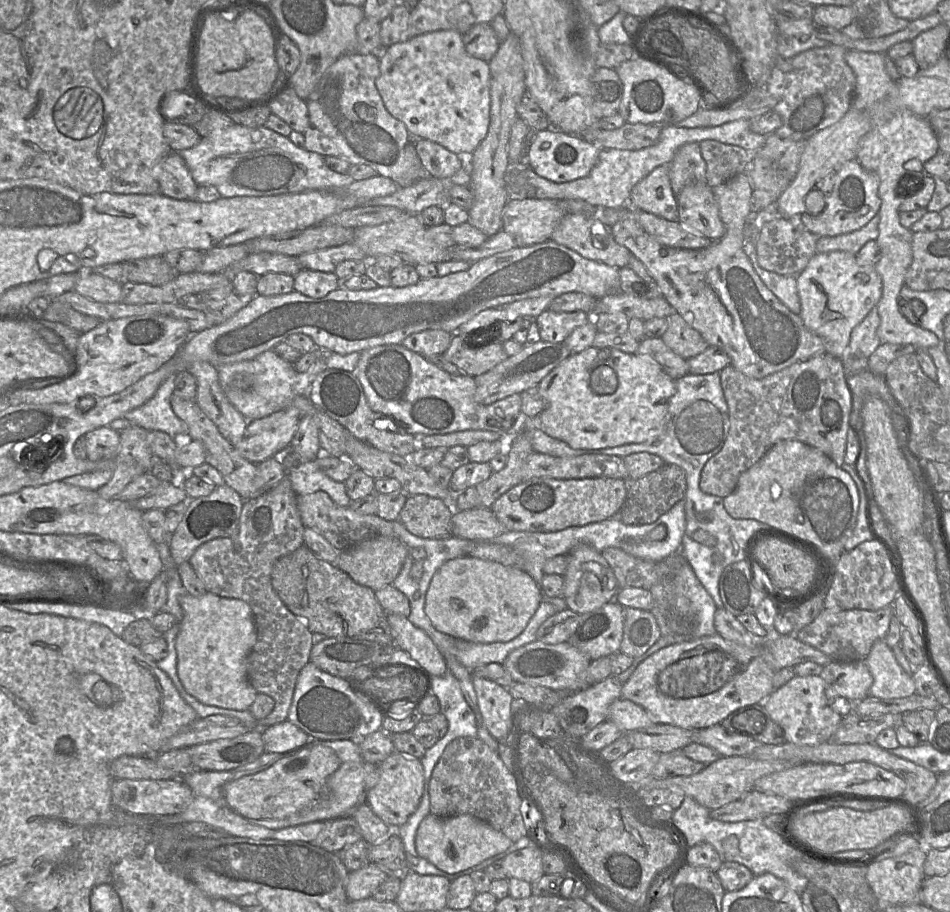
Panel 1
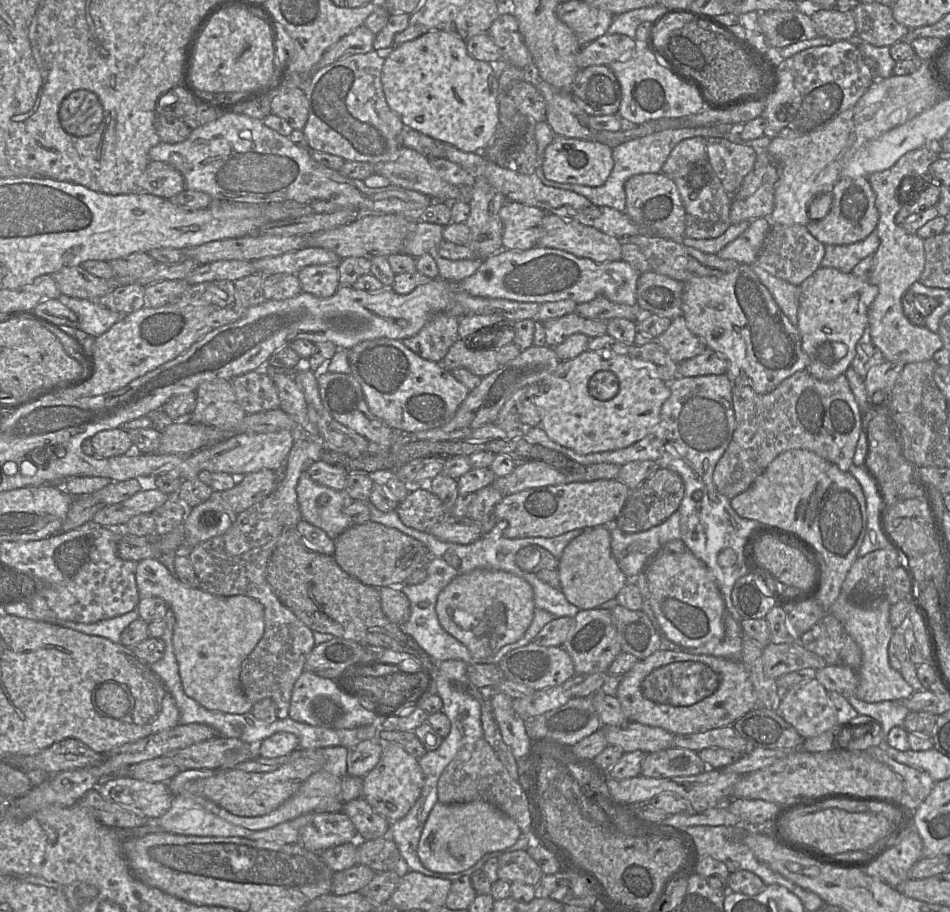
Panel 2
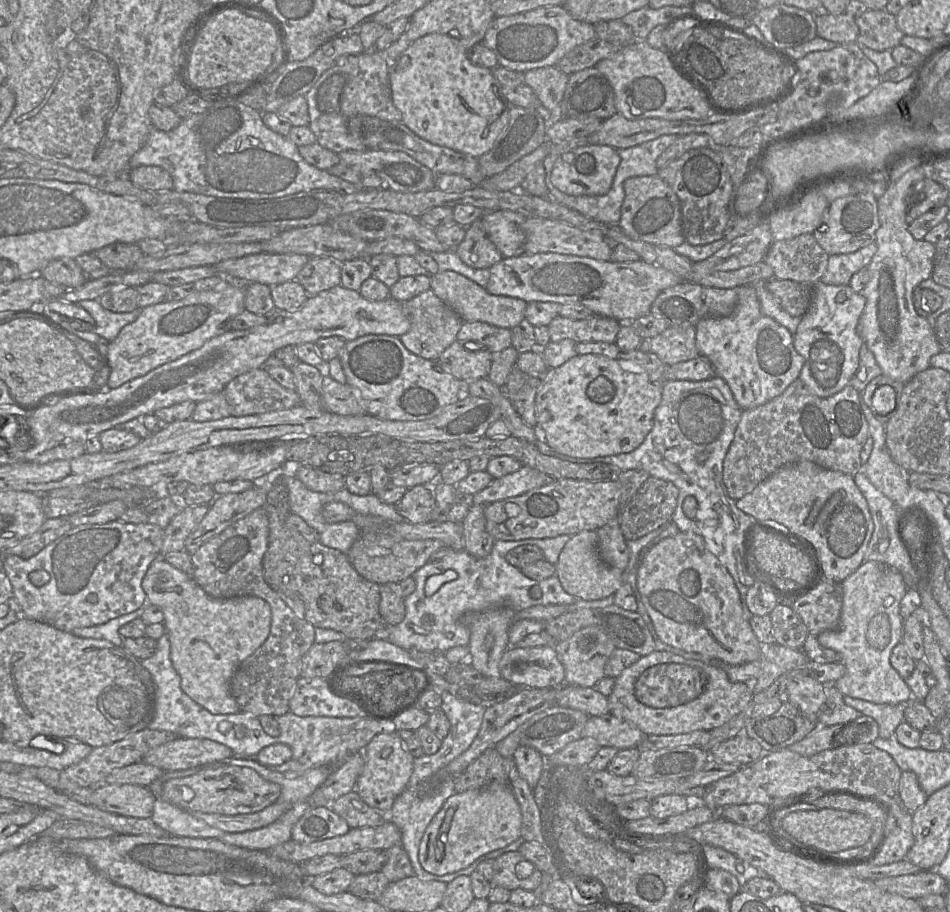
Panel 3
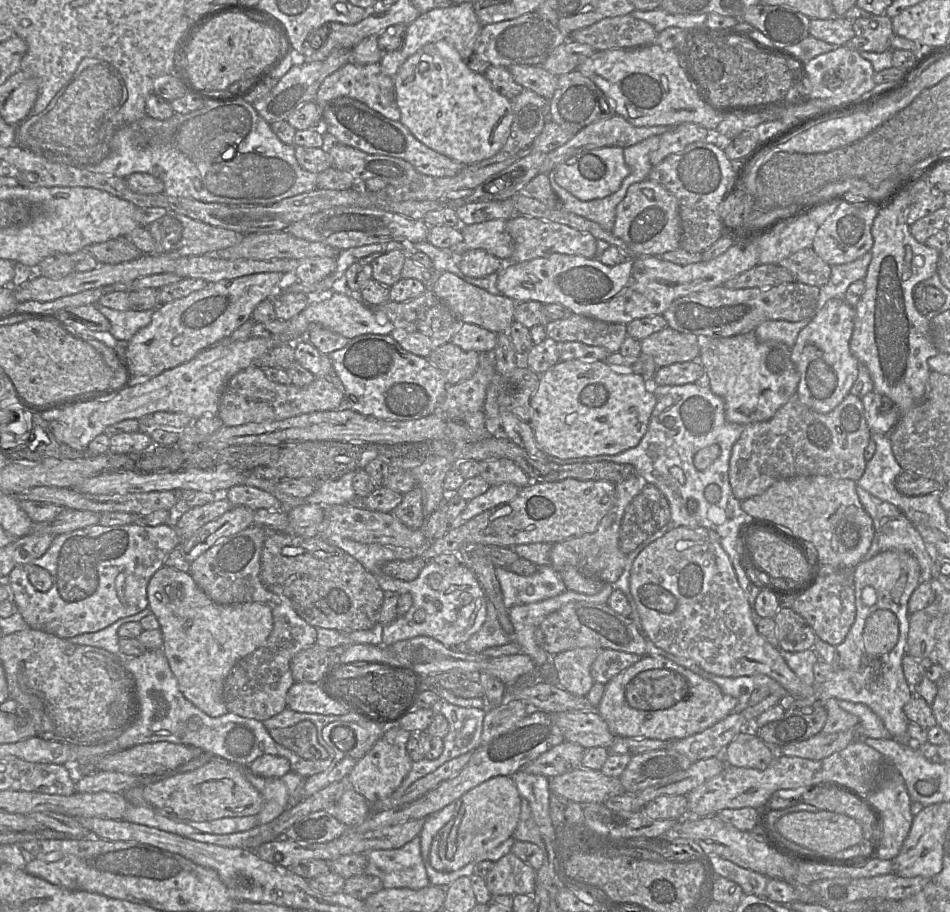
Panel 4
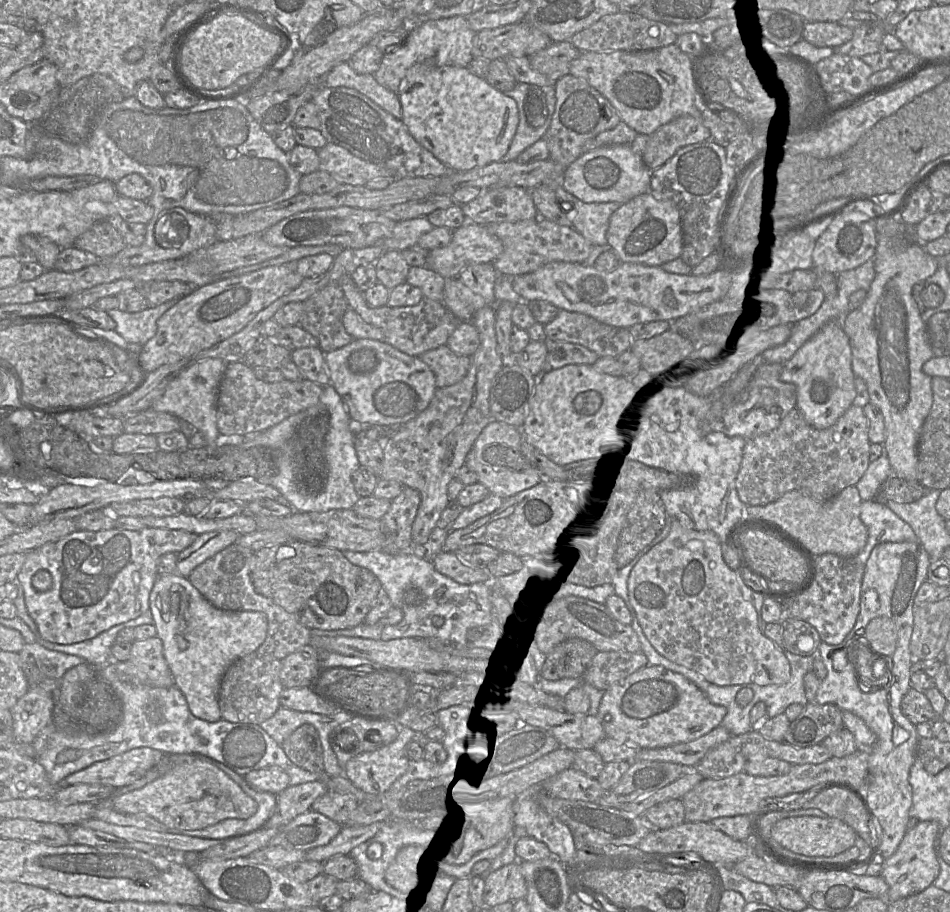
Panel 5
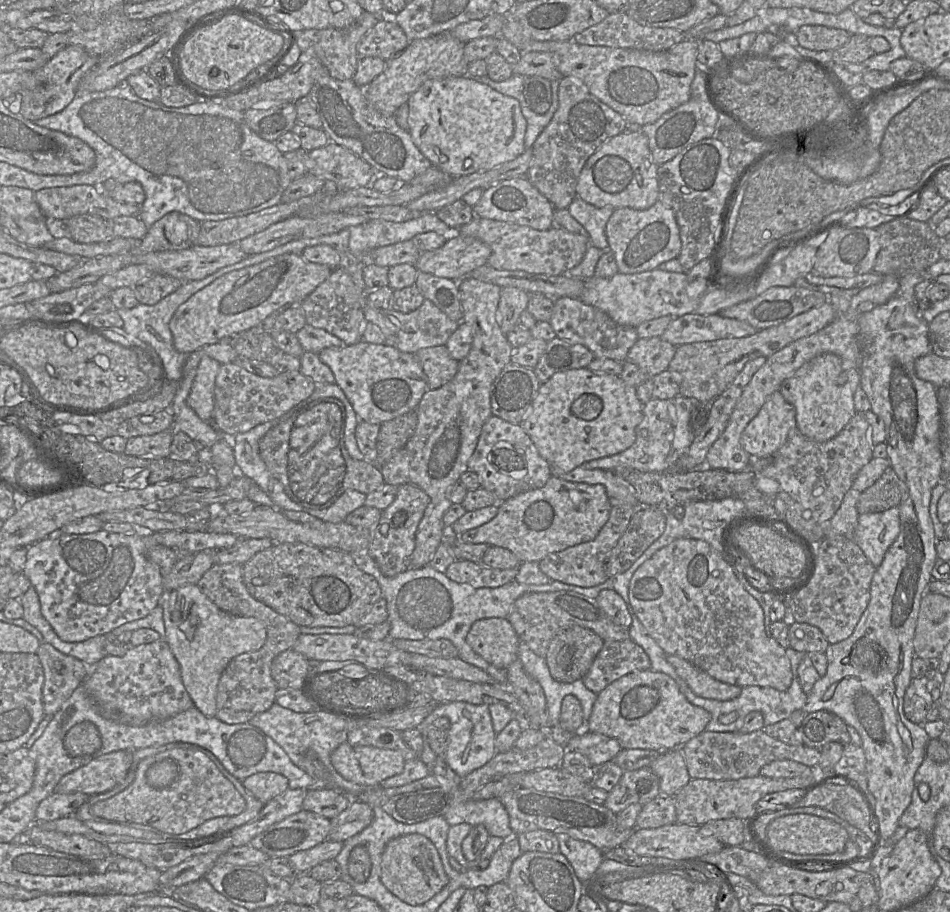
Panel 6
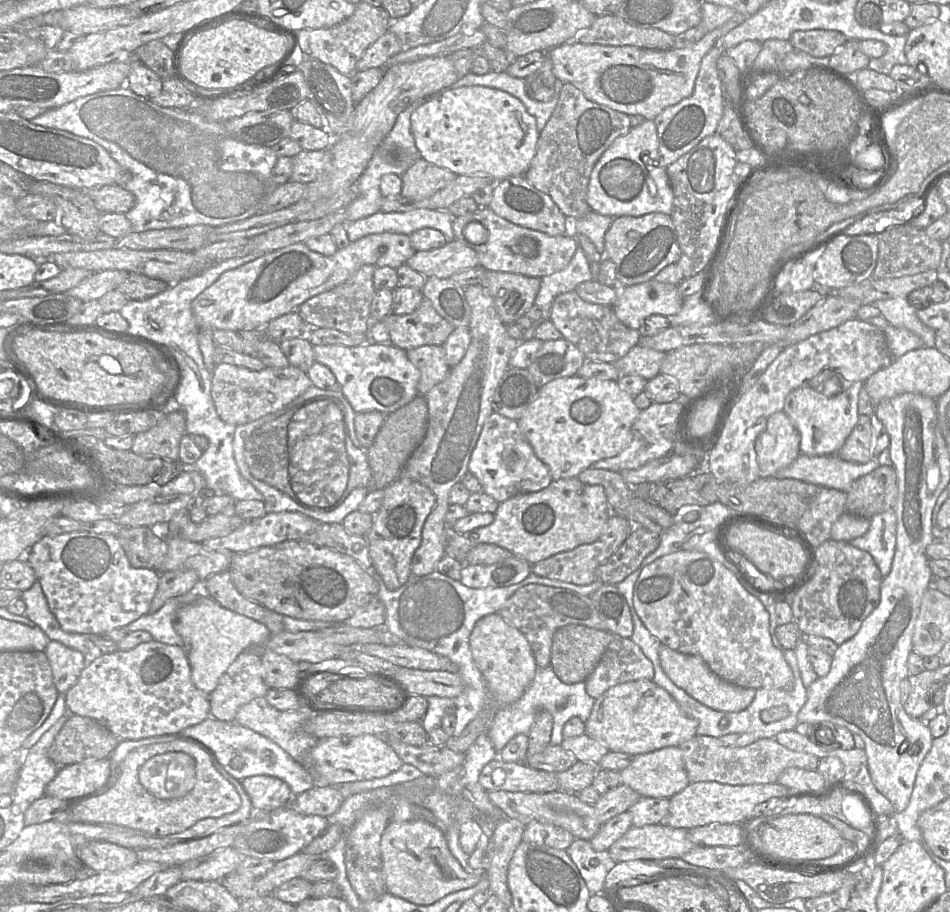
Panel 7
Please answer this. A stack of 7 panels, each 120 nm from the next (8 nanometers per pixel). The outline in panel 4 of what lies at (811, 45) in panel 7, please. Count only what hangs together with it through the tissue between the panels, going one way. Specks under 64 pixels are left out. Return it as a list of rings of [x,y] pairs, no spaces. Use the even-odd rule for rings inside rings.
[[[845,16],[811,19],[809,34],[811,37],[836,46],[844,46],[855,36],[853,22]]]

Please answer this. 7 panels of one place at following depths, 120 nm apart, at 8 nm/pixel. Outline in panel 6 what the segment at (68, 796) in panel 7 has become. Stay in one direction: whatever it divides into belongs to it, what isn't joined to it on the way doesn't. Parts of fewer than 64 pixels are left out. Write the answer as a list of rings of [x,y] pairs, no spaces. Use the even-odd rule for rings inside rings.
[[[117,751],[95,756],[86,765],[66,774],[55,788],[55,793],[84,793],[88,796],[108,792],[127,776],[133,751]]]

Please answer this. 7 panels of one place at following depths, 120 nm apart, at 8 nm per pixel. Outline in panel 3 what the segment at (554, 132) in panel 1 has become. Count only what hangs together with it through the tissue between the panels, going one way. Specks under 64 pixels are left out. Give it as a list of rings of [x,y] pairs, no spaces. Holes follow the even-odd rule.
[[[579,146],[557,158],[550,179],[552,184],[565,194],[571,196],[601,196],[611,189],[619,163],[618,151],[611,146]]]

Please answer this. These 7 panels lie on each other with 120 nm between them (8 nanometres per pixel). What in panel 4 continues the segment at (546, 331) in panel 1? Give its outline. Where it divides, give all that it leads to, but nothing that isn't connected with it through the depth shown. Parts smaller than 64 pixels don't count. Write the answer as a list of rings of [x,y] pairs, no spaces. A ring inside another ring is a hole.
[[[577,314],[547,321],[545,328],[547,336],[558,343],[582,342],[589,346],[604,347],[611,354],[620,350],[628,336],[625,324],[606,323]]]

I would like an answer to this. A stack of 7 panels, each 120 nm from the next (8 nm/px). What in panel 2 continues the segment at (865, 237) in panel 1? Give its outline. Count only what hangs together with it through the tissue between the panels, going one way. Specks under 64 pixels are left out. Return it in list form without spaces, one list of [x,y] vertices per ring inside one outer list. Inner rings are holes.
[[[875,229],[867,238],[853,244],[825,245],[821,266],[851,273],[862,259],[875,254],[879,244],[880,239]]]

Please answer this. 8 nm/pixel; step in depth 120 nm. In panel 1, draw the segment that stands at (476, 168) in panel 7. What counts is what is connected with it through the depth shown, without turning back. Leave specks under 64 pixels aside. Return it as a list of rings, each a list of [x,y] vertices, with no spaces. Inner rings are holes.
[[[455,30],[425,33],[385,48],[380,54],[376,88],[387,111],[403,122],[413,139],[427,139],[449,151],[471,157],[486,137],[490,123],[490,69],[488,62],[469,55]]]

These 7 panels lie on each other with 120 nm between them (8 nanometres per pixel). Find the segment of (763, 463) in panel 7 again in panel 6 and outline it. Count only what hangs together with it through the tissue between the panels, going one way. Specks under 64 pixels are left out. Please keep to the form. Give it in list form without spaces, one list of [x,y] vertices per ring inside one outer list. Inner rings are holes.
[[[778,390],[749,422],[742,433],[741,445],[753,459],[771,456],[787,442],[796,429],[795,407]]]

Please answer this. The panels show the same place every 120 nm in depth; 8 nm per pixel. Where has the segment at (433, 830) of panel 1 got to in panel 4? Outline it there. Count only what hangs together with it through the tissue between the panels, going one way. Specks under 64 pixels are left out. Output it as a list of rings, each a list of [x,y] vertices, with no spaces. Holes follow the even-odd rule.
[[[496,776],[456,800],[455,816],[436,834],[430,848],[430,865],[440,872],[456,871],[477,856],[512,837],[521,813],[521,796],[511,776]]]

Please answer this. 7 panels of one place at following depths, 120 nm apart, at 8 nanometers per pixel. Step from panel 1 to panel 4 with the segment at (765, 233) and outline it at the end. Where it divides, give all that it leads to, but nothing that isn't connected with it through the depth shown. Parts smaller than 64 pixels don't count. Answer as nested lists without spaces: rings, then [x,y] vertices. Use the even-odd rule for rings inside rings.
[[[812,247],[804,248],[779,262],[787,269],[796,282],[821,287],[828,283],[831,266],[825,263]]]

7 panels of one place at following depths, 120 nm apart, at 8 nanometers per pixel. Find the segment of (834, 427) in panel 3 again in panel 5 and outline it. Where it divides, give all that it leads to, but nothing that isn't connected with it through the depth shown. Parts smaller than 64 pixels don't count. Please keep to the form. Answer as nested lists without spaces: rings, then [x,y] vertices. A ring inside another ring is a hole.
[[[852,404],[834,425],[819,430],[812,427],[798,407],[792,409],[779,427],[753,439],[746,439],[741,467],[735,485],[739,499],[747,506],[766,505],[785,493],[799,490],[817,501],[828,501],[843,489],[854,486],[870,463],[869,421],[862,407]]]

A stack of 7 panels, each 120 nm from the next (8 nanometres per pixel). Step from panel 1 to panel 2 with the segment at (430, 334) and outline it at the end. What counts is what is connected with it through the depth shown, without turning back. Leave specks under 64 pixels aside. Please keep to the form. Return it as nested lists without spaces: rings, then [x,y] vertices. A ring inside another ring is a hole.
[[[447,312],[435,313],[417,334],[401,341],[421,358],[441,363],[450,347],[459,339],[460,318]]]

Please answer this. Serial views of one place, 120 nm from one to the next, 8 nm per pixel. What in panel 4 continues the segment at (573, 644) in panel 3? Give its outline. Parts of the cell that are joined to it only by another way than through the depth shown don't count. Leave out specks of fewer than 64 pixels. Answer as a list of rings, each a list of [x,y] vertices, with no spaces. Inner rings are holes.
[[[587,647],[587,648],[576,648],[572,650],[567,650],[559,654],[556,654],[551,658],[551,662],[554,665],[555,669],[555,681],[543,681],[543,682],[554,682],[563,689],[565,689],[566,691],[576,696],[586,697],[589,691],[591,690],[592,686],[595,684],[595,681],[591,675],[591,667],[597,655],[599,654],[600,650],[602,649]]]

